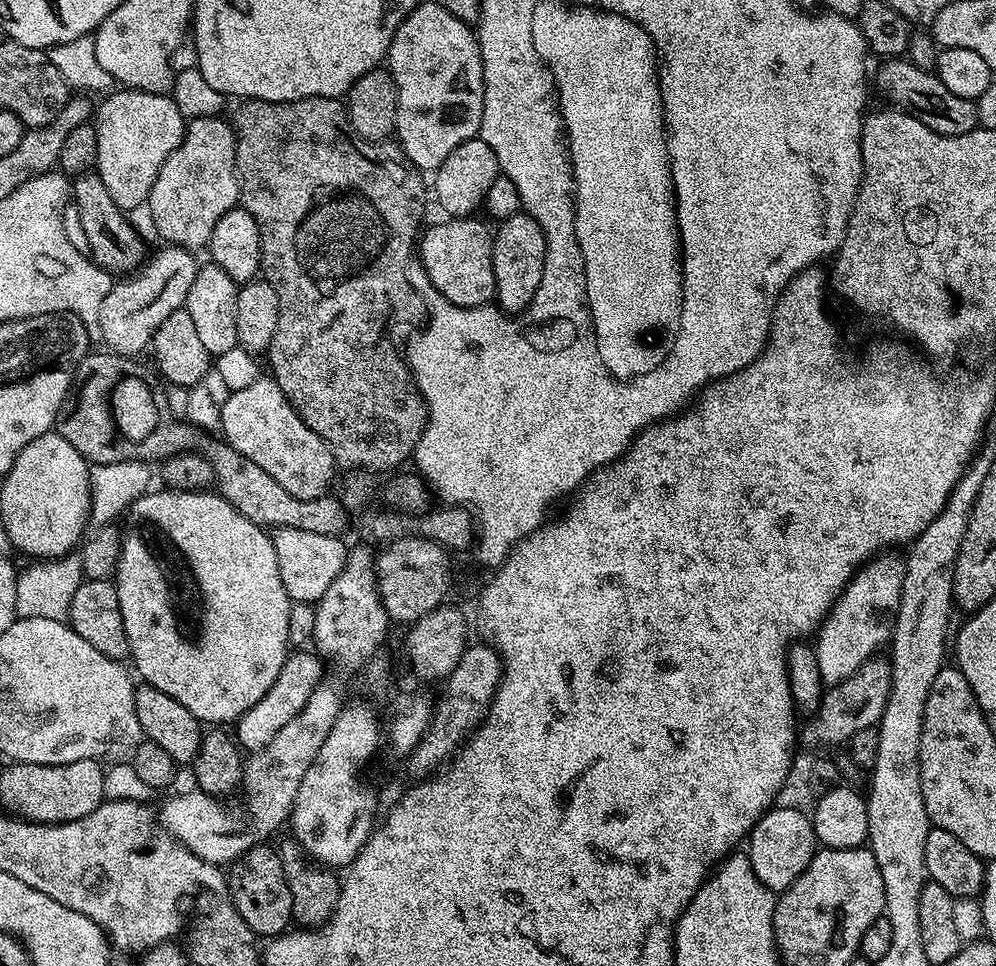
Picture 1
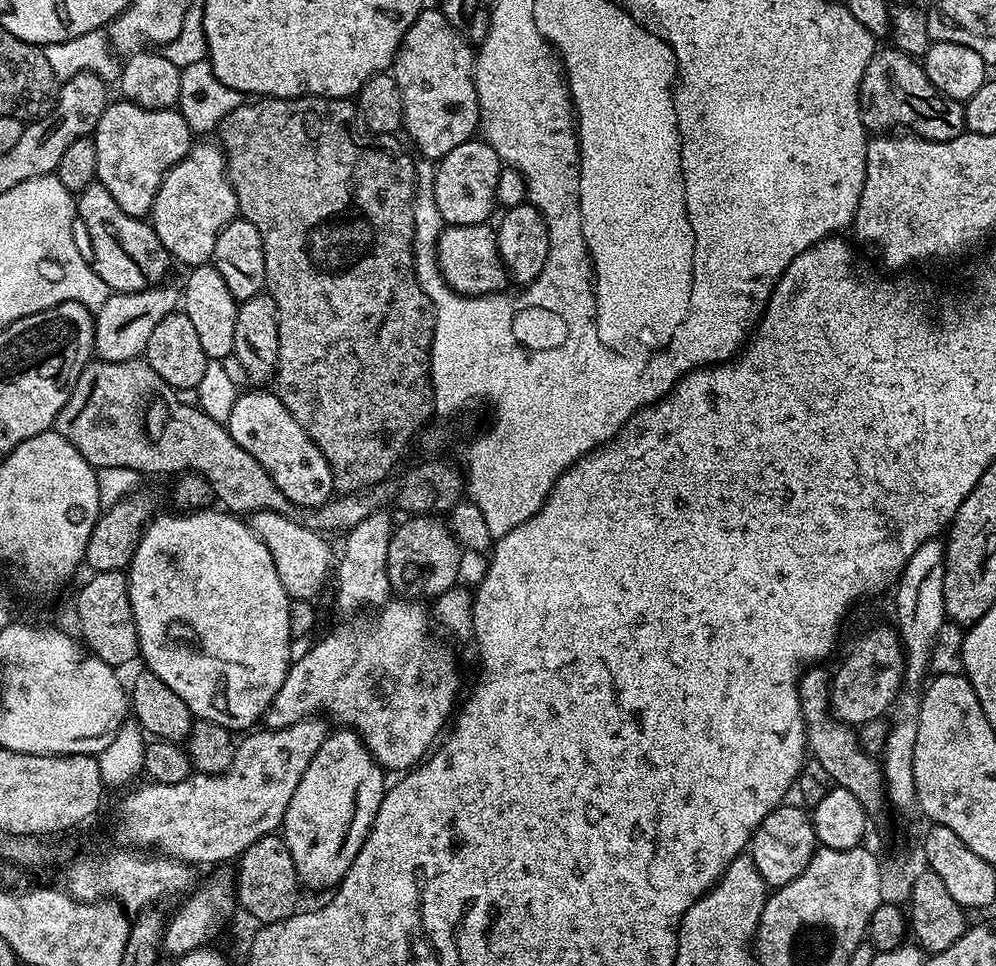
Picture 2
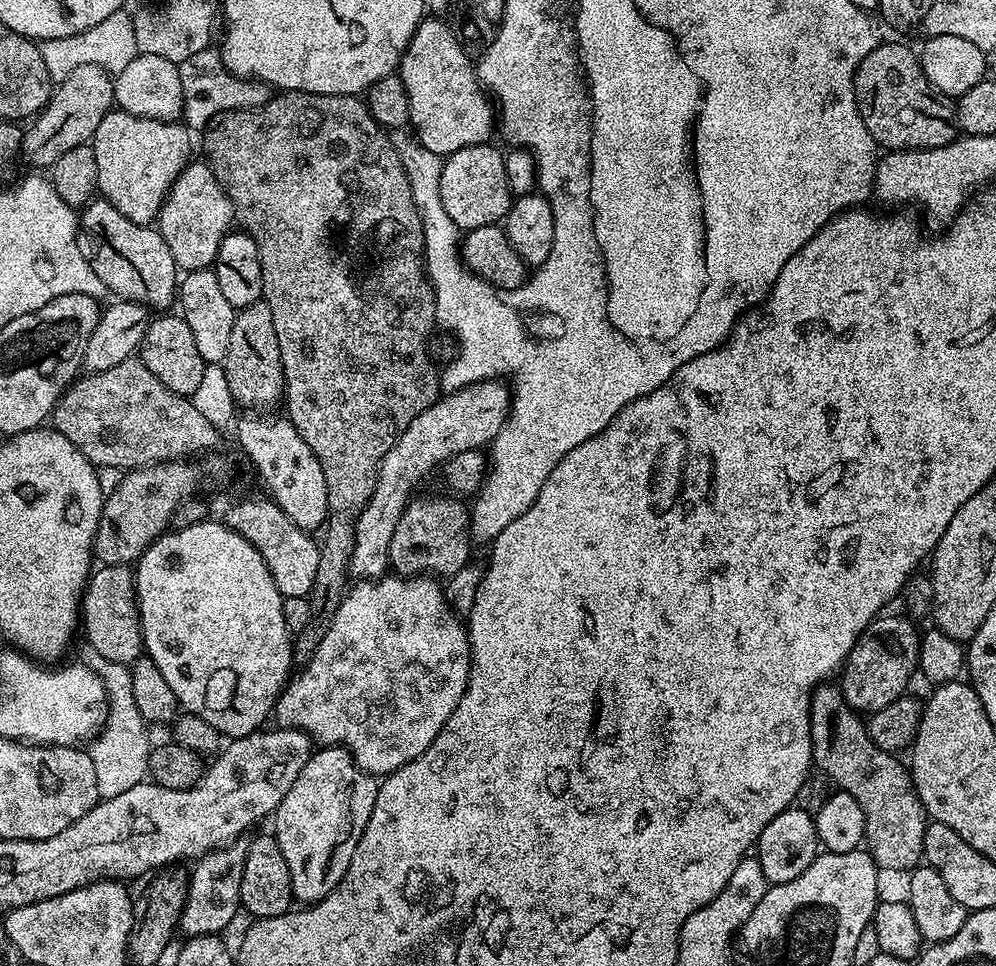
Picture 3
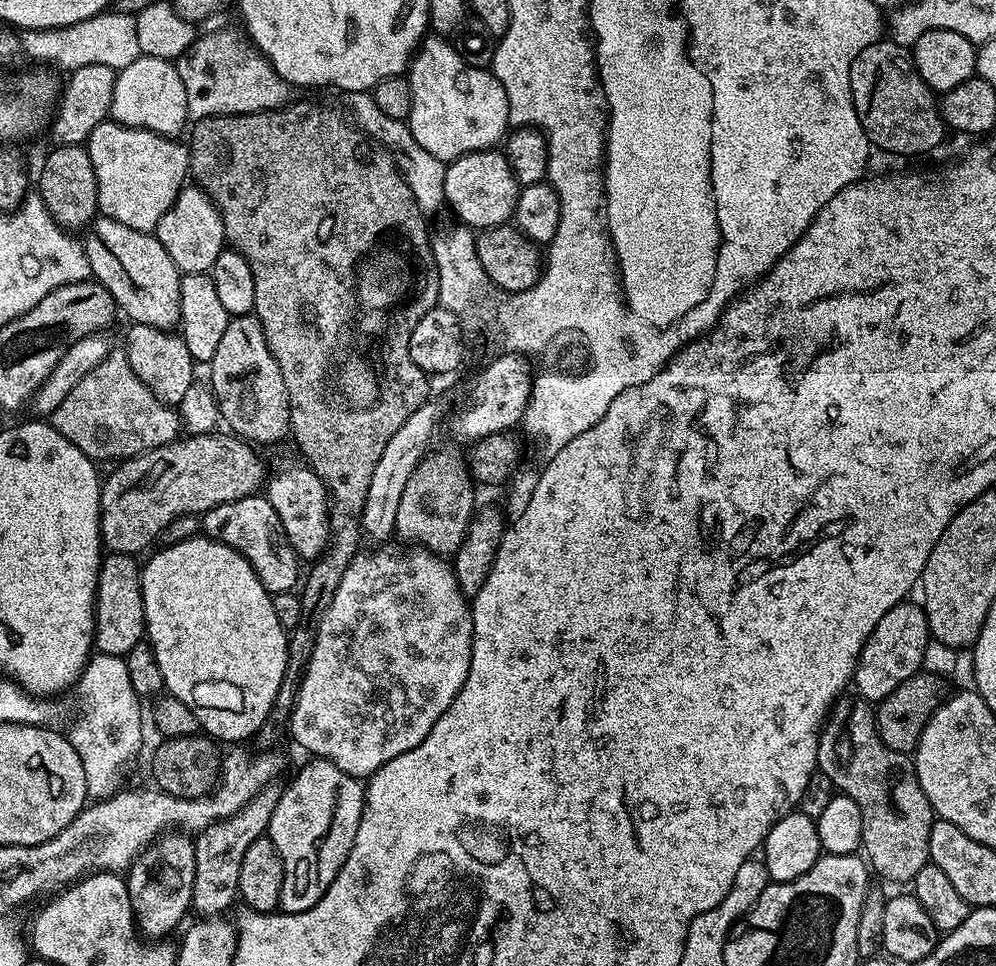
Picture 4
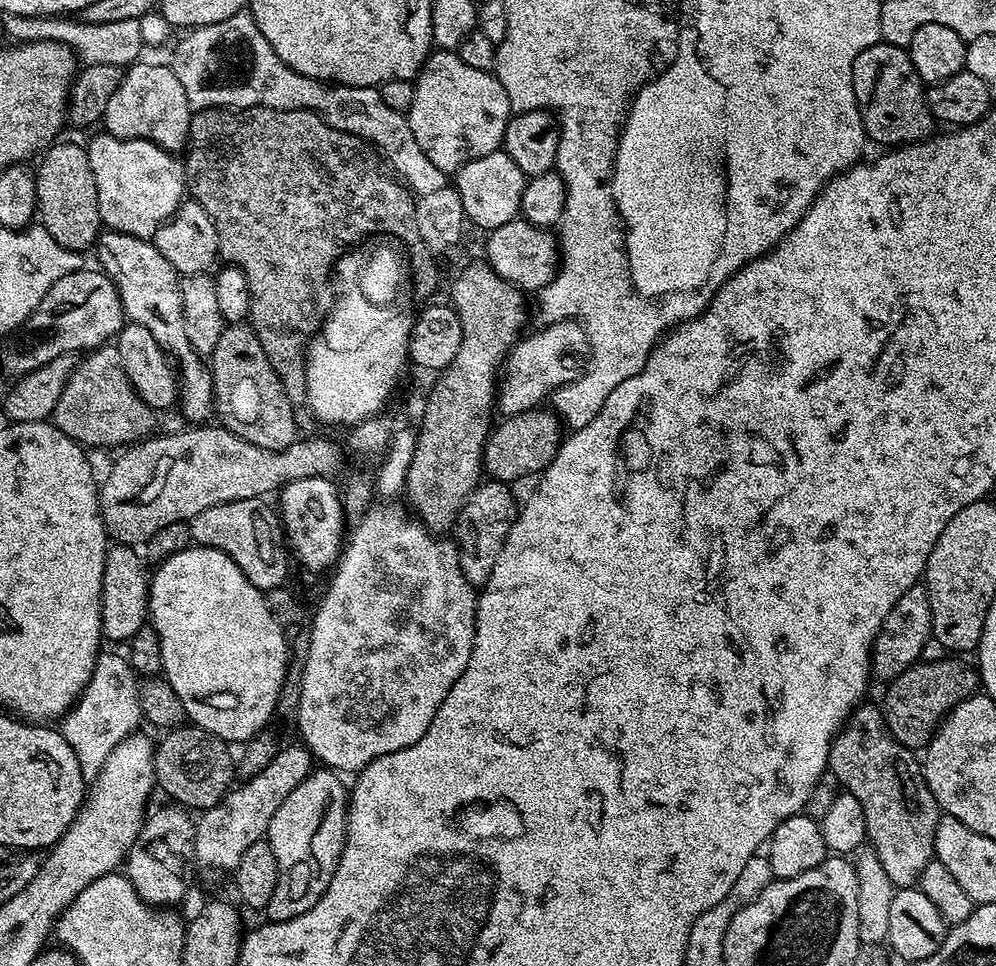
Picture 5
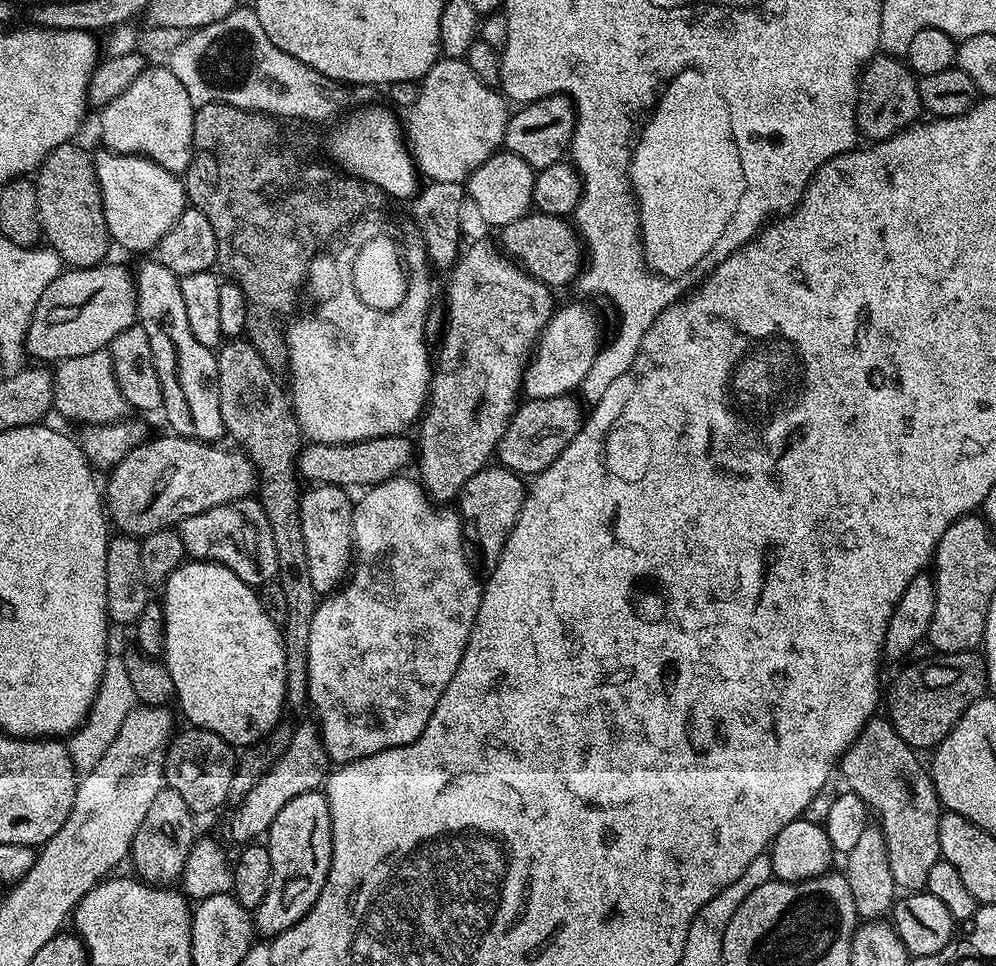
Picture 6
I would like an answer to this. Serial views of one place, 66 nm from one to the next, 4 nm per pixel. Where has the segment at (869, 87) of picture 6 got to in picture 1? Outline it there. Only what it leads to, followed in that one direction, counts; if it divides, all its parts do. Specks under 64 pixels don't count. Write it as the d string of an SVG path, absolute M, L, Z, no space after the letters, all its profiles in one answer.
M888 58L876 72L876 84L885 96L887 103L893 108L911 112L932 132L943 136L957 136L973 132L979 125L979 110L977 101L967 100L952 94L943 85L935 71L919 69L907 58Z

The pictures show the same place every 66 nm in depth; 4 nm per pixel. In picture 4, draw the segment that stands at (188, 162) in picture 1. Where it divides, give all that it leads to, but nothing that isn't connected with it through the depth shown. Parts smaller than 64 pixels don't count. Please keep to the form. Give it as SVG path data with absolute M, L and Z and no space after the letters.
M185 186L180 189L178 198L170 206L170 210L162 214L154 234L158 242L166 246L166 254L174 258L174 266L178 266L182 274L185 272L211 273L214 262L218 262L218 254L226 251L220 211L216 209L212 199L198 186Z

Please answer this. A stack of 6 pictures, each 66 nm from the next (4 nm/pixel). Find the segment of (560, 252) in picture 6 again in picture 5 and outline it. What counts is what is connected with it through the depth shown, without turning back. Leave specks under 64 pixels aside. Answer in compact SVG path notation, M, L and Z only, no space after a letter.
M517 218L506 222L506 226L498 226L487 233L488 241L484 244L486 263L506 282L510 282L514 287L520 289L525 294L539 293L556 277L556 269L560 267L560 250L558 240L547 228L535 228L523 218Z

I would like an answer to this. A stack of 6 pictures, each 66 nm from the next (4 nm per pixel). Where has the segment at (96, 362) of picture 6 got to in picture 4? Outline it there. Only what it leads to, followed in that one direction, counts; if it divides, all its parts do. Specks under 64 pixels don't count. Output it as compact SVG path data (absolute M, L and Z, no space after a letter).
M122 350L109 351L106 359L94 366L94 370L90 370L90 374L86 374L86 378L82 378L82 382L70 390L70 394L66 394L62 406L52 412L50 423L58 430L58 434L62 434L62 438L74 442L74 446L78 446L78 450L82 450L82 454L89 456L93 462L128 460L132 456L149 452L151 448L168 444L182 432L179 411L171 404L163 404L146 386L146 382L142 382L142 378L130 370L130 362Z

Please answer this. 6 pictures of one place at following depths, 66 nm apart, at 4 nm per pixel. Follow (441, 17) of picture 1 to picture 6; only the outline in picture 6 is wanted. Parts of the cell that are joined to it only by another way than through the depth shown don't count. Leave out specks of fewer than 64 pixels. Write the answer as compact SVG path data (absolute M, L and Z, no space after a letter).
M467 59L437 60L419 86L418 102L406 112L406 138L413 159L429 181L463 185L482 162L501 151L510 115L509 101L493 85L482 82L470 70Z

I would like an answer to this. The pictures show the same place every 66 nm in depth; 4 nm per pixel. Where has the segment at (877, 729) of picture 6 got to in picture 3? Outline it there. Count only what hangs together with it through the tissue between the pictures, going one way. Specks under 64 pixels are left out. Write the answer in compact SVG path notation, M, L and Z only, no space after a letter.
M825 682L812 690L810 710L810 734L812 735L812 759L815 767L828 777L839 791L850 794L862 806L864 815L864 839L866 851L872 857L877 869L888 872L907 873L921 863L924 855L924 835L930 817L924 811L922 802L916 797L916 787L912 784L911 771L899 759L899 755L874 746L861 713L844 702L844 693L839 683Z

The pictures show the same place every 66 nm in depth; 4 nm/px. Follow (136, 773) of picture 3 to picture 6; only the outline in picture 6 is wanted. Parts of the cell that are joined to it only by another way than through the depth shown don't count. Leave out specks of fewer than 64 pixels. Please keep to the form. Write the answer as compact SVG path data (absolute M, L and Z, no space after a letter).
M116 654L109 655L107 662L104 663L102 680L90 710L80 727L66 740L70 762L76 767L77 773L83 774L94 770L94 766L102 762L102 754L106 754L106 750L110 750L110 742L118 738L118 730L122 730L122 722L126 722L126 714L130 714L137 704L138 701L123 659L119 655L116 657Z

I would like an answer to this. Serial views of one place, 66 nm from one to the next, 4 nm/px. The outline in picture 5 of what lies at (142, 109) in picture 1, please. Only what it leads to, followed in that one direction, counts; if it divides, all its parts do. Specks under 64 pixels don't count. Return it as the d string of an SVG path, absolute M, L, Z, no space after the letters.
M101 131L86 144L94 186L98 190L100 222L105 229L152 240L186 199L184 160L149 140L127 140Z

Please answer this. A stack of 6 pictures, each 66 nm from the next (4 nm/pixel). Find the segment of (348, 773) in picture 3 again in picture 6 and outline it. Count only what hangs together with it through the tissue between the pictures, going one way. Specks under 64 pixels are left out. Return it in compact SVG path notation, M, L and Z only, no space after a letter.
M315 790L298 794L298 798L290 798L278 818L269 826L266 833L266 847L270 854L270 890L266 890L266 898L254 909L254 928L261 937L271 938L290 930L314 906L318 894L322 894L322 886L328 877L330 862L332 861L332 819L327 795L323 791Z

